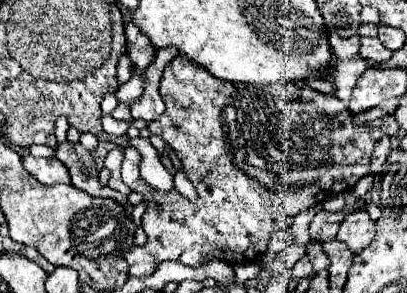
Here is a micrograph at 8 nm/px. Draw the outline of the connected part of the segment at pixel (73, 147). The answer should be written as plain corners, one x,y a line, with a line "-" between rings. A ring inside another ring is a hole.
64,142
62,146
56,146
56,158
70,170
72,176
72,186
78,190
88,192
90,196
100,196
100,198
112,198
120,202
124,208
132,208
128,198
108,186
100,186
98,182
98,170
96,164
86,148
82,144
70,144

